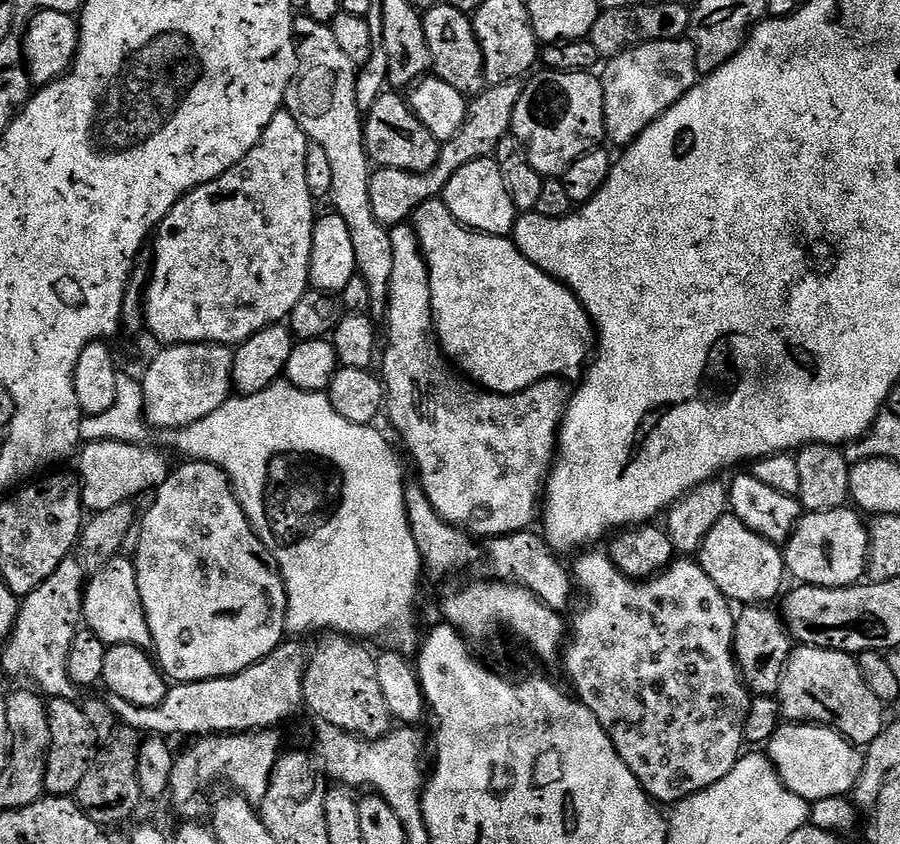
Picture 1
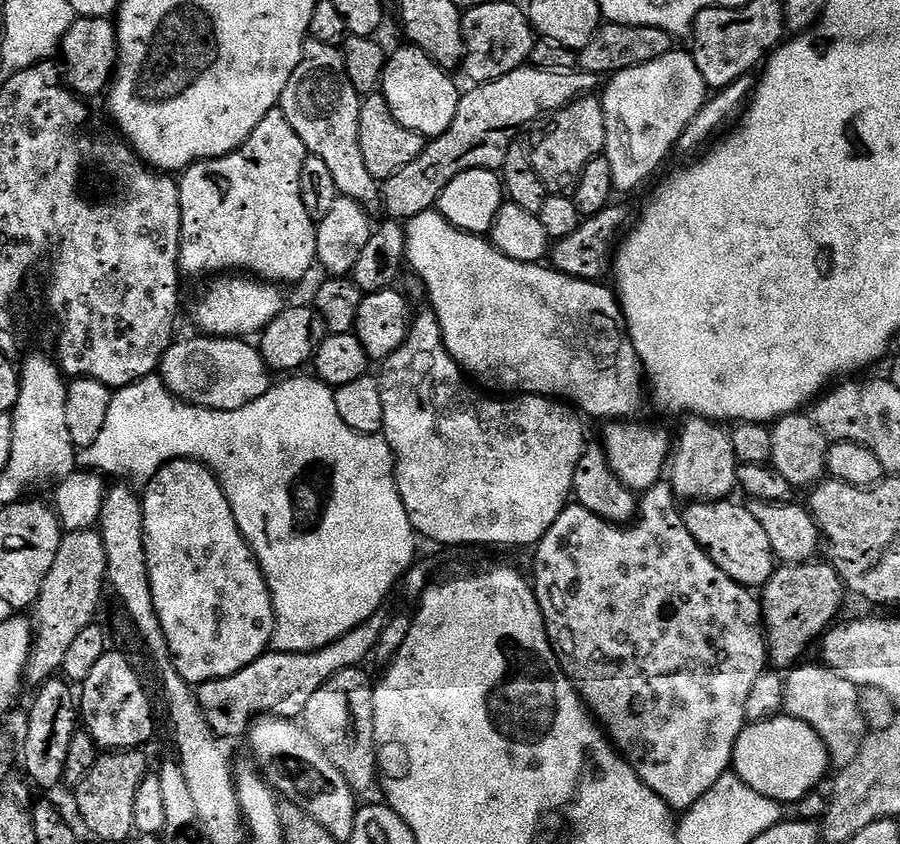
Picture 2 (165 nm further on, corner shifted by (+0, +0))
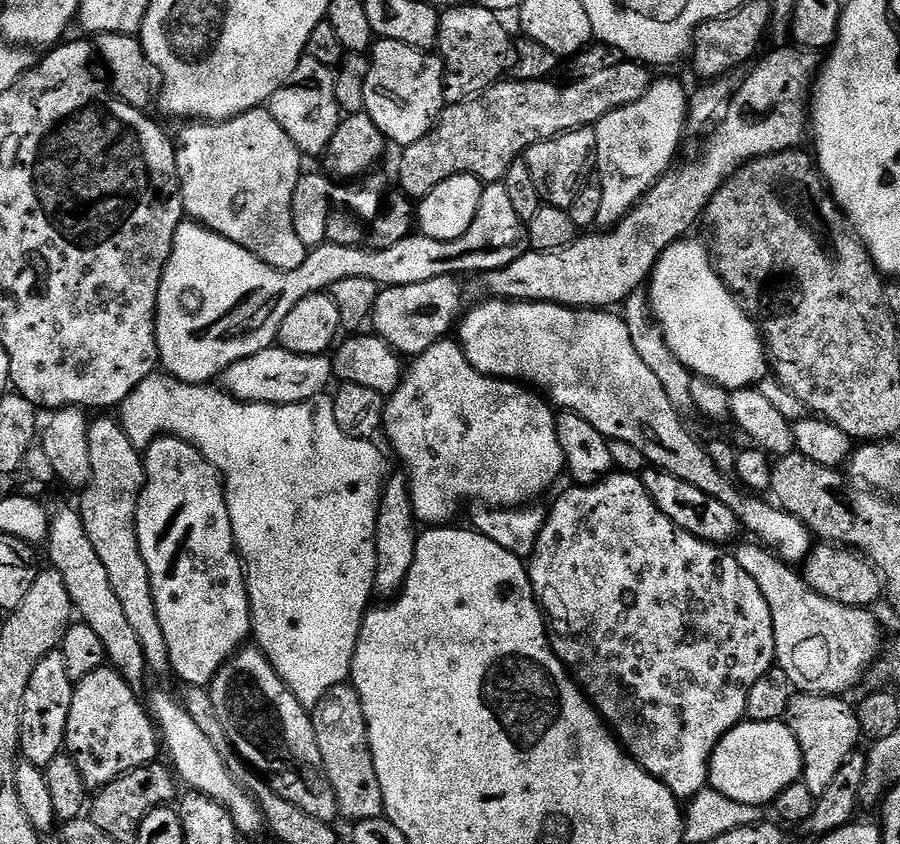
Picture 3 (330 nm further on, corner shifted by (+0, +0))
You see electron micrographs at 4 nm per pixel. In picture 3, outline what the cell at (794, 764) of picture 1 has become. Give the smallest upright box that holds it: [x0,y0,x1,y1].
[708,720,804,806]

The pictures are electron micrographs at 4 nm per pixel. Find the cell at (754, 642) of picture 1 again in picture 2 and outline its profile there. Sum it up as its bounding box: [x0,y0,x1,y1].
[762,562,846,670]

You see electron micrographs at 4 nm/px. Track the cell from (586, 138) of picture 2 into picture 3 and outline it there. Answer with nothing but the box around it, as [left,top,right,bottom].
[522,127,596,208]

